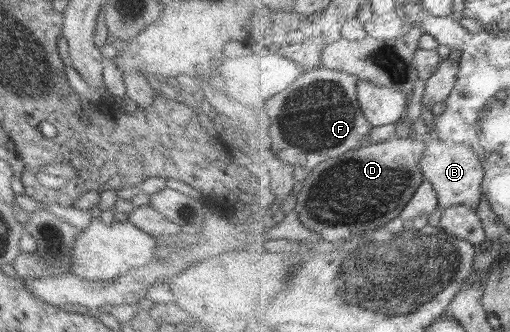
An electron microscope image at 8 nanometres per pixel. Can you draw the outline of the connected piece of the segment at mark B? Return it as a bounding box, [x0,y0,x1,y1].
[420,106,487,211]

